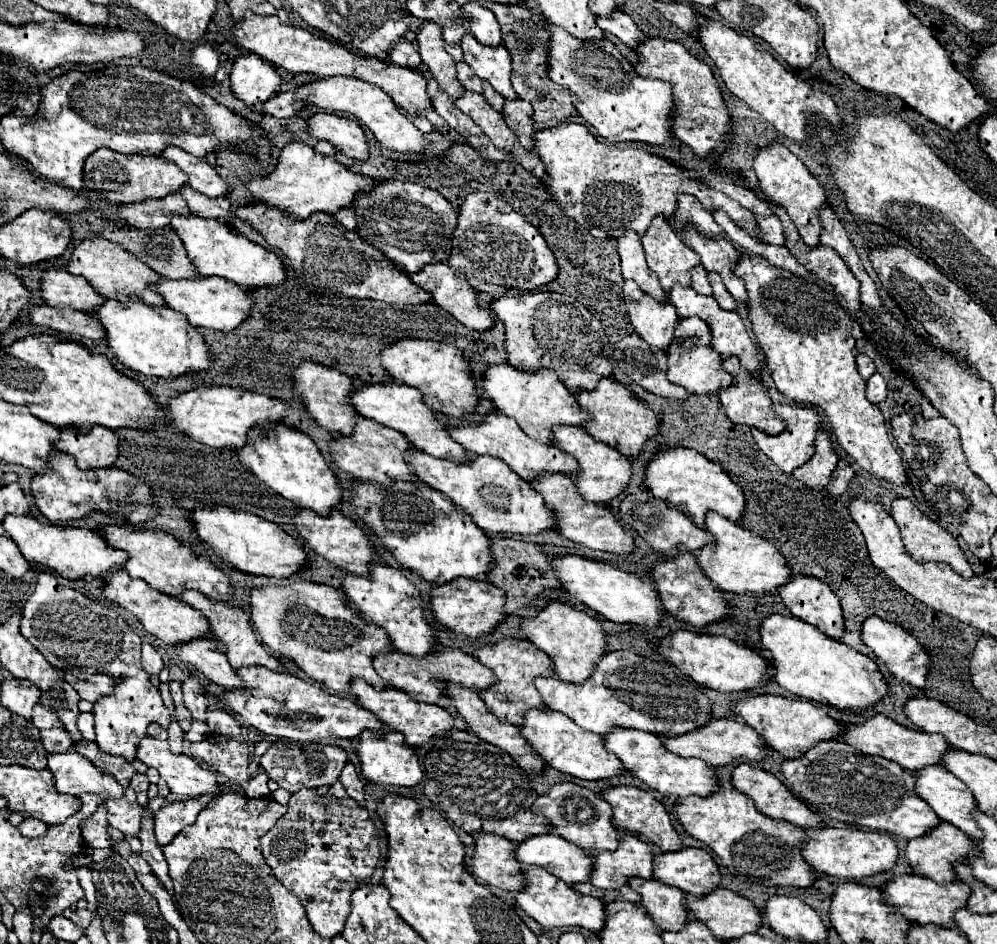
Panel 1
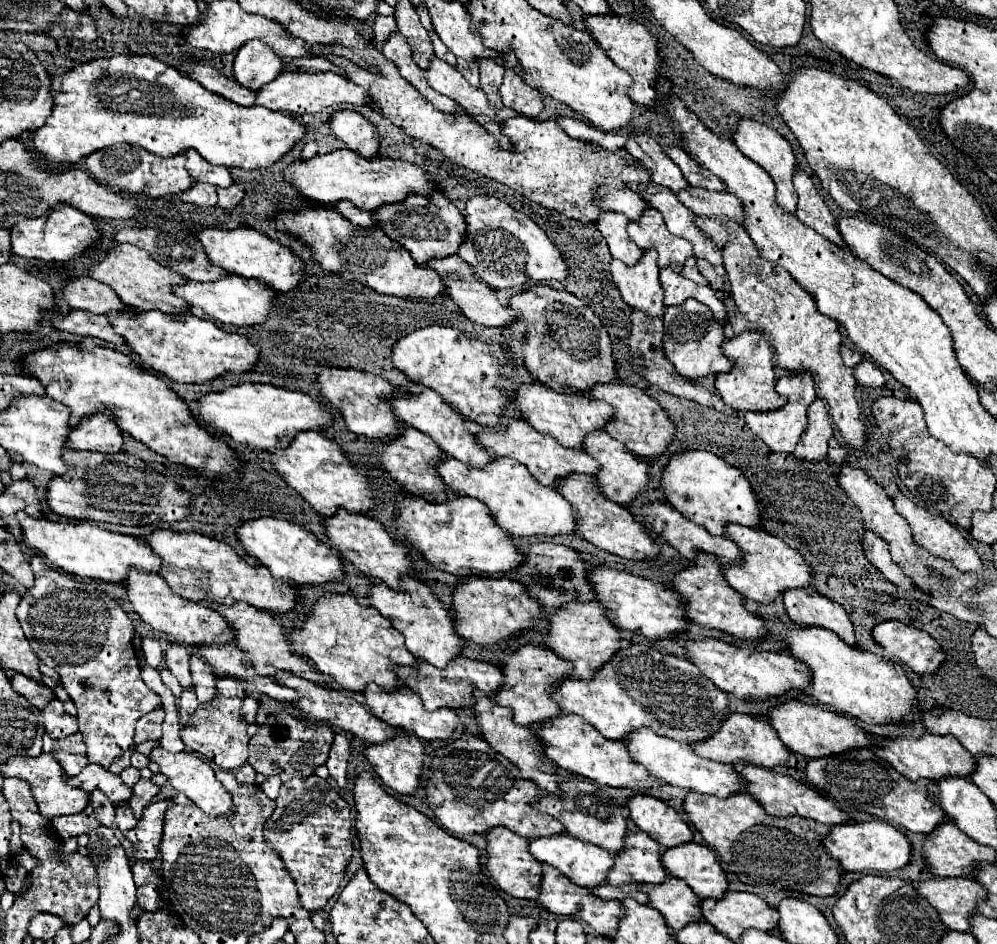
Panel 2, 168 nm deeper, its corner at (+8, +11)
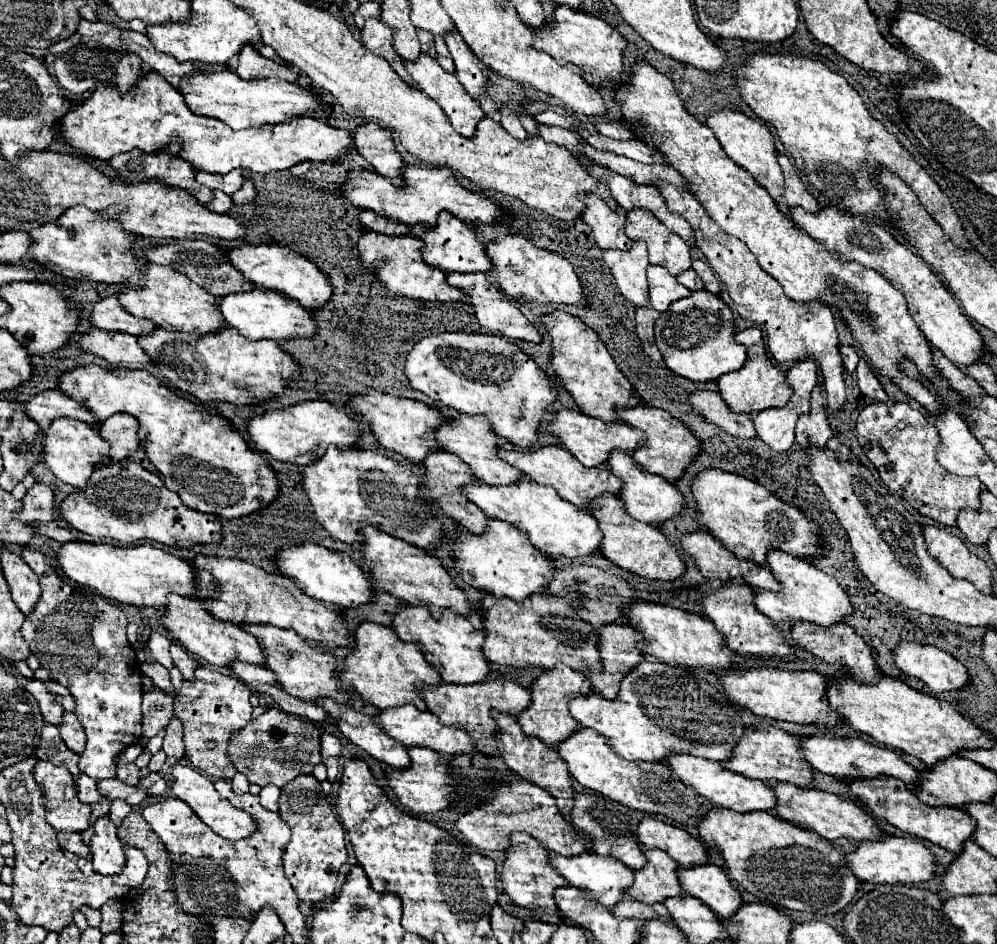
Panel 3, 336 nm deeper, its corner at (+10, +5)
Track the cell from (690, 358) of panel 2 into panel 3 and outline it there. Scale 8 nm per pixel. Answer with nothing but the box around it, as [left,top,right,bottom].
[656,291,746,381]

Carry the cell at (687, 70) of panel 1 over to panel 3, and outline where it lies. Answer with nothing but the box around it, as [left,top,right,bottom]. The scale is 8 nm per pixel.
[532,5,626,87]

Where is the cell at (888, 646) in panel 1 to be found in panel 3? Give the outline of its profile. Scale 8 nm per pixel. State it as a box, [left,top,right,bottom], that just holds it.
[894,643,970,693]

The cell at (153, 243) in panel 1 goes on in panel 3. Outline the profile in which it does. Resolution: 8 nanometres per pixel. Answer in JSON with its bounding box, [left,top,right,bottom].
[144,239,254,297]

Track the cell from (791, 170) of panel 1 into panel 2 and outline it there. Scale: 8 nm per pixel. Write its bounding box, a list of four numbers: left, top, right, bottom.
[734,119,798,215]

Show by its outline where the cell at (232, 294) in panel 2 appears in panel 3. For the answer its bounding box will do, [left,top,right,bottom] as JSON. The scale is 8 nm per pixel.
[220,289,318,339]

